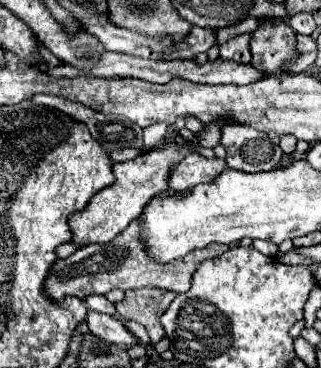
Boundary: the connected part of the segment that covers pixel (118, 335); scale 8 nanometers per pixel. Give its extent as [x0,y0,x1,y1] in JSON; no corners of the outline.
[87,312,137,348]

